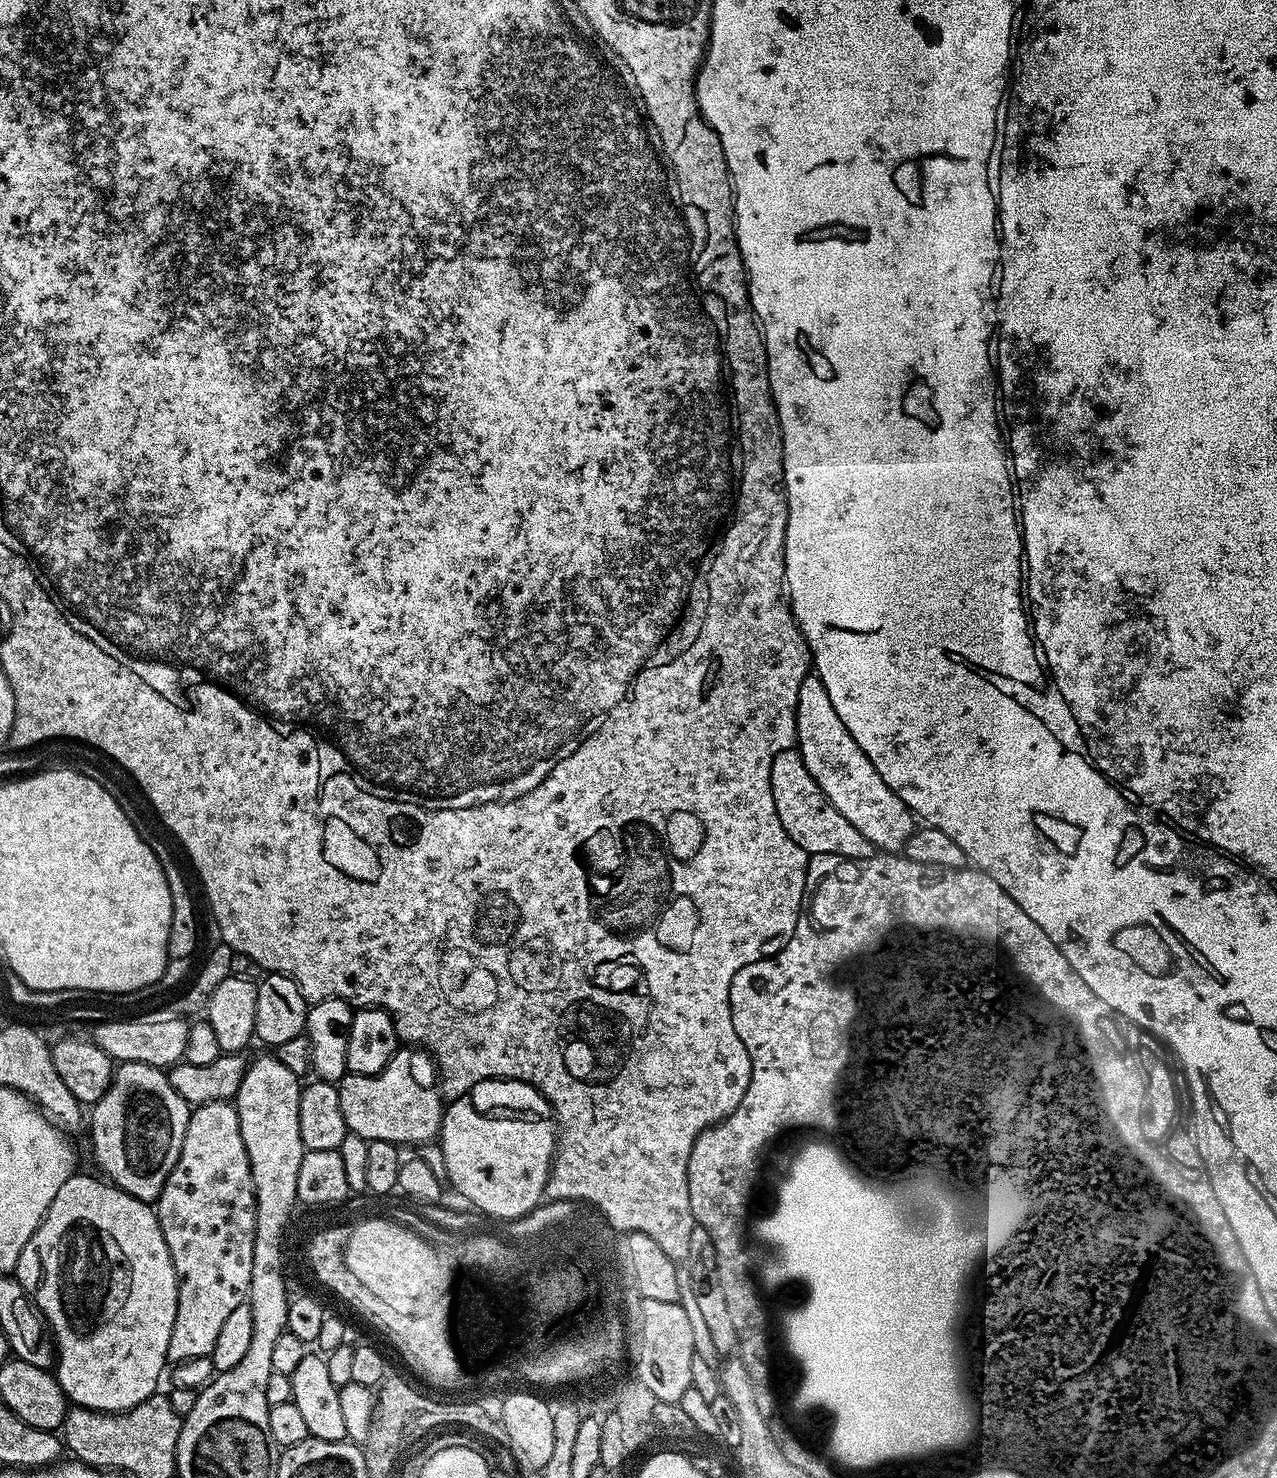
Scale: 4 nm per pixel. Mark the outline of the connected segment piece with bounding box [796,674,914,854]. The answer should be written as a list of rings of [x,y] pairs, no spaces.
[[[810,674],[802,682],[802,690],[798,690],[796,703],[796,748],[802,754],[802,762],[806,762],[806,770],[818,782],[818,786],[830,798],[830,802],[862,834],[862,838],[870,838],[870,842],[884,854],[896,854],[912,837],[914,831],[914,814],[882,782],[878,770],[866,758],[862,746],[854,742],[850,730],[842,723],[842,718],[834,710],[834,702],[830,702],[830,694],[826,694],[826,686],[822,686],[822,678]]]

